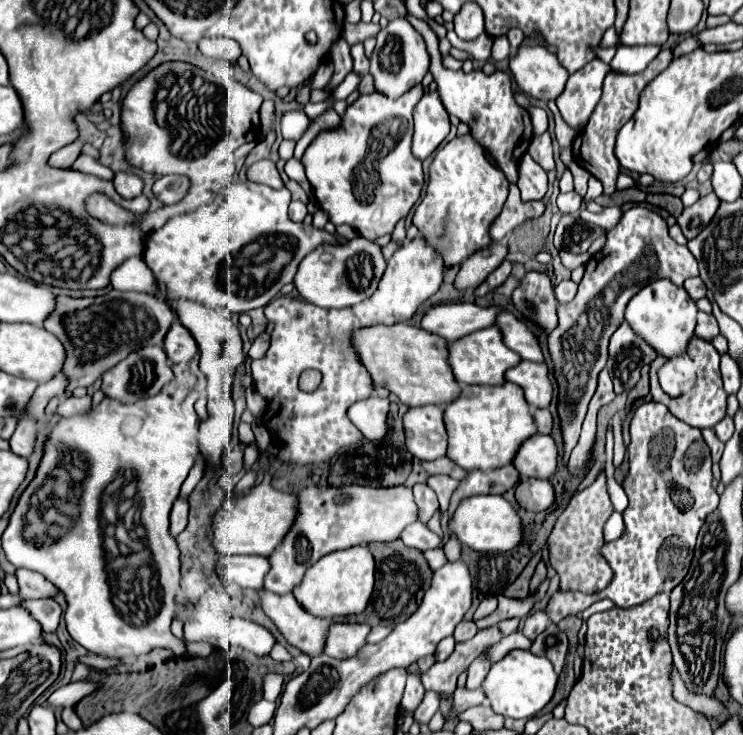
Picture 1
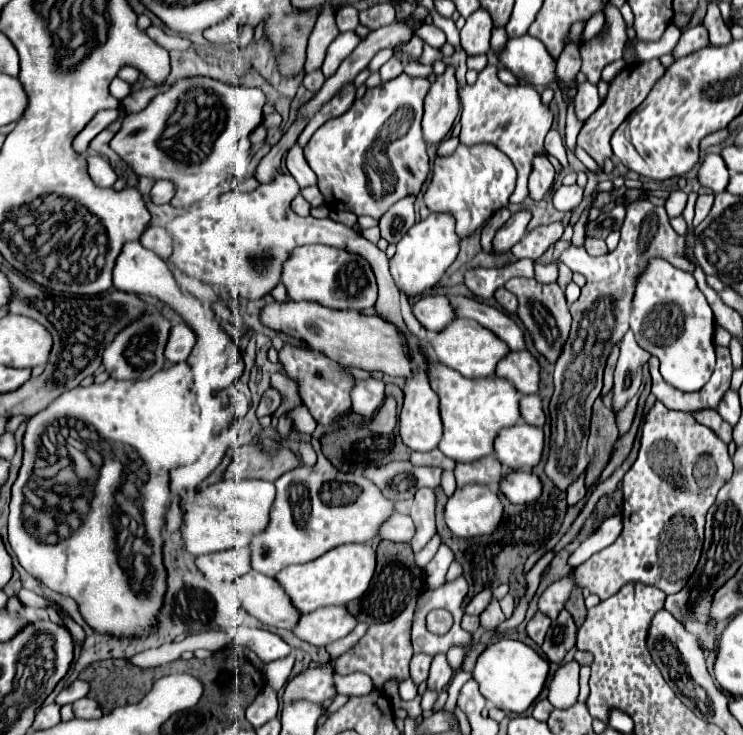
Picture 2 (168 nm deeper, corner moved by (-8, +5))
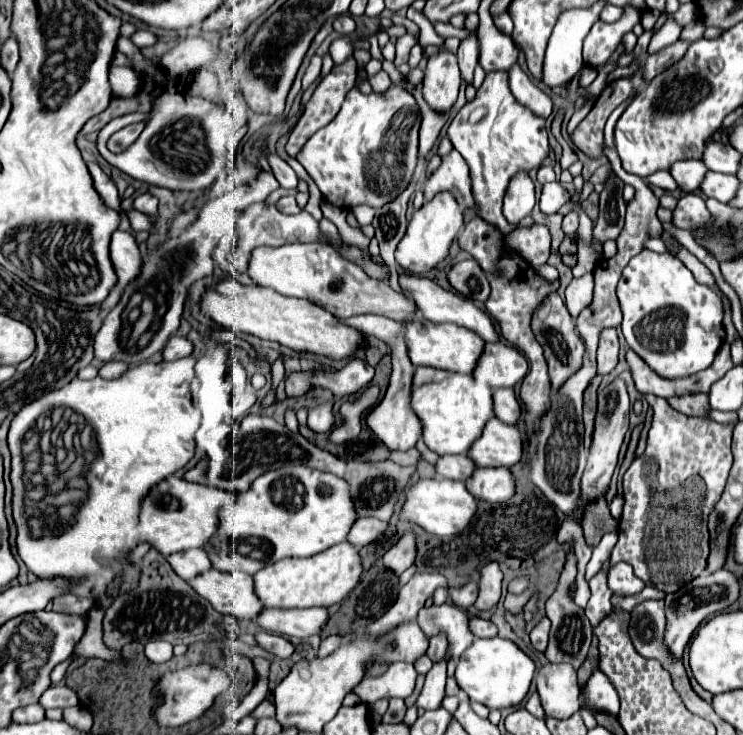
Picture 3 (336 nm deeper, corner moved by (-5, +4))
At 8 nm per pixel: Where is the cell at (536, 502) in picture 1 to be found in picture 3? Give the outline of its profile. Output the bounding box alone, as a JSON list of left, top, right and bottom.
[467,467,515,503]

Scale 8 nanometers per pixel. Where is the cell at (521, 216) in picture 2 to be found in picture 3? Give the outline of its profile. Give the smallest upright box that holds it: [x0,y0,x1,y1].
[503,173,535,225]

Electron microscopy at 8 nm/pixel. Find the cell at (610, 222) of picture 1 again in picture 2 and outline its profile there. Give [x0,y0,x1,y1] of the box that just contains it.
[510,222,564,260]

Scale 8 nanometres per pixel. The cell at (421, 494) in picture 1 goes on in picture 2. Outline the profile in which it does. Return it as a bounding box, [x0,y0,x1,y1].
[408,488,436,552]

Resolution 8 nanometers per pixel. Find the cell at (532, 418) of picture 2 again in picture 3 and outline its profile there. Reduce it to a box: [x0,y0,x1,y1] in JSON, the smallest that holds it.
[493,389,521,425]

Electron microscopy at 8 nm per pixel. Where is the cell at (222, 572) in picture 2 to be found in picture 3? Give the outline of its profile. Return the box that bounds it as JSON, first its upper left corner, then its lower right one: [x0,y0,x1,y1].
[167,549,213,581]

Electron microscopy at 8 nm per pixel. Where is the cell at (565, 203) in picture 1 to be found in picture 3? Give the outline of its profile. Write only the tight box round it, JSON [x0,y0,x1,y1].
[539,181,571,215]

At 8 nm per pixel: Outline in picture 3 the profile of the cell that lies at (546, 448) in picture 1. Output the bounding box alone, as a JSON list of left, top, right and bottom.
[469,417,523,467]

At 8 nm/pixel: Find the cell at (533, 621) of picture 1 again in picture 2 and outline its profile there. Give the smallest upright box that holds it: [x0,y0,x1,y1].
[526,612,550,646]

